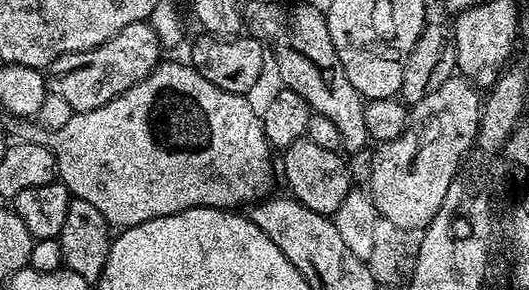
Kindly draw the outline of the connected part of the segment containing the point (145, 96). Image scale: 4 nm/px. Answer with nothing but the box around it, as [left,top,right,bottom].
[19,62,274,230]

